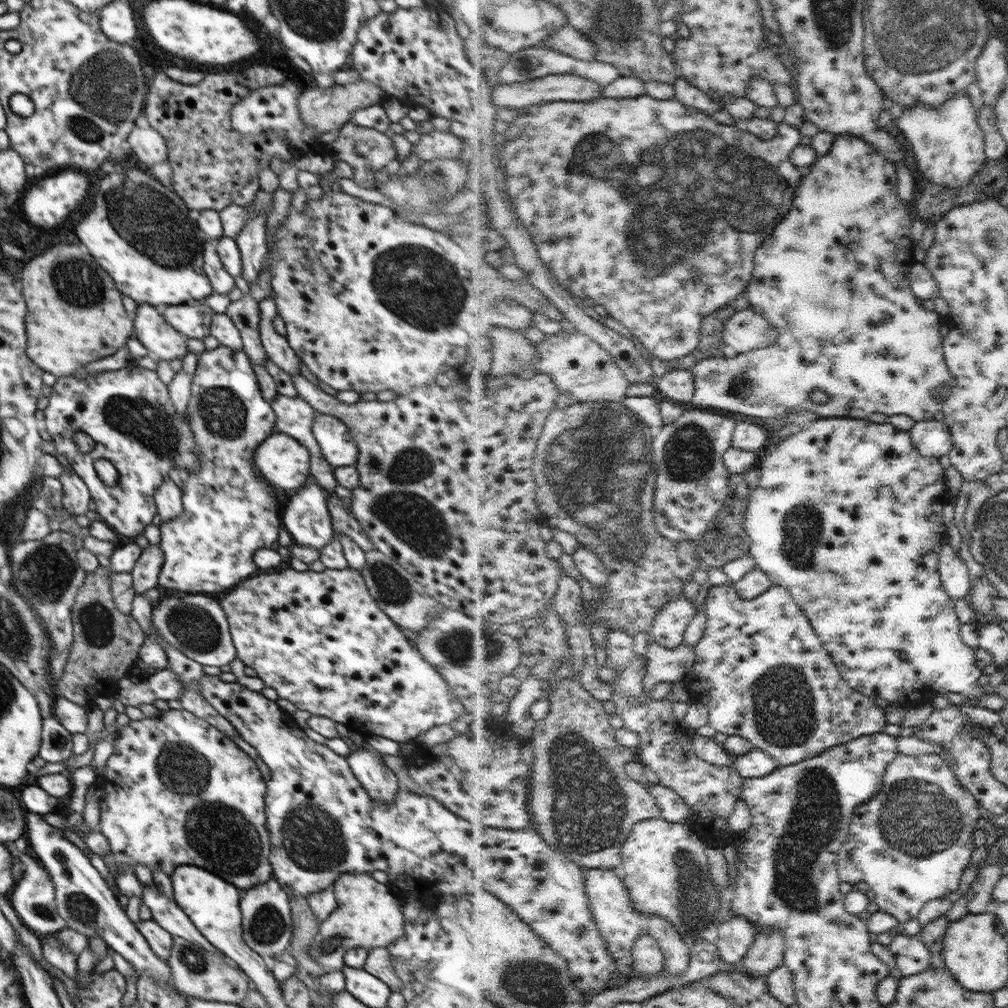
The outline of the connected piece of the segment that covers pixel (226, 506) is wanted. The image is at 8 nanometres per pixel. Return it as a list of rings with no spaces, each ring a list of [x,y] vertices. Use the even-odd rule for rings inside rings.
[[[221,345],[199,355],[190,392],[185,414],[200,449],[200,466],[183,474],[183,513],[163,521],[159,526],[159,546],[164,554],[164,563],[160,569],[158,587],[208,594],[233,589],[254,574],[257,569],[253,560],[254,551],[271,548],[278,540],[278,532],[282,527],[278,499],[261,472],[250,462],[258,445],[274,431],[275,414],[271,403],[262,396],[248,356],[243,351],[234,351]]]

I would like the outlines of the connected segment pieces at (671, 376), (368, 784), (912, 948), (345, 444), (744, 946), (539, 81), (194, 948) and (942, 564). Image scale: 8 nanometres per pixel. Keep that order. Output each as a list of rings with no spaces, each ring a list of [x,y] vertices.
[[[676,369],[657,381],[661,394],[666,399],[672,399],[684,404],[692,402],[696,394],[696,382],[692,369]]]
[[[358,748],[354,754],[345,757],[351,772],[358,778],[362,788],[372,796],[374,802],[388,804],[396,800],[400,788],[400,781],[396,775],[387,768],[378,752],[371,752]]]
[[[900,933],[890,944],[898,958],[898,968],[905,977],[915,976],[930,968],[930,949],[924,945],[919,934],[907,936]]]
[[[316,412],[312,432],[324,459],[333,468],[356,463],[358,447],[344,421],[326,413]]]
[[[729,916],[719,923],[719,939],[716,946],[726,962],[739,965],[752,950],[760,928],[746,917]]]
[[[551,74],[544,78],[535,78],[526,82],[502,83],[494,88],[494,98],[500,109],[512,106],[512,108],[523,110],[540,103],[556,102],[558,100],[590,101],[604,95],[604,89],[606,89],[606,86],[600,86],[598,82],[594,82],[594,80],[586,78],[586,76],[578,76],[578,74]]]
[[[173,937],[172,953],[167,964],[172,972],[173,986],[194,998],[240,1005],[253,987],[245,974],[226,955],[208,951],[184,938]]]
[[[949,544],[940,550],[939,574],[952,598],[967,599],[971,588],[969,568]]]

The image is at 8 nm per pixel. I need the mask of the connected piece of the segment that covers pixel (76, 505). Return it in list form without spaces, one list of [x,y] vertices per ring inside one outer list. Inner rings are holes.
[[[64,467],[59,480],[63,484],[64,498],[62,502],[67,513],[86,514],[90,508],[91,495],[82,478],[74,473],[70,467]]]

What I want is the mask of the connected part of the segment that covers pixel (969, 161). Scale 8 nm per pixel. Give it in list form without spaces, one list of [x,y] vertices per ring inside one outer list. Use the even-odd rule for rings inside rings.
[[[964,91],[938,107],[926,104],[908,107],[898,119],[896,125],[913,145],[918,169],[930,182],[958,188],[968,183],[983,167],[986,161],[984,131],[978,114],[970,96]]]

